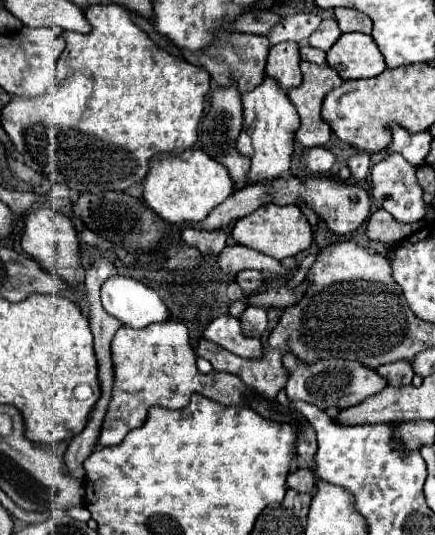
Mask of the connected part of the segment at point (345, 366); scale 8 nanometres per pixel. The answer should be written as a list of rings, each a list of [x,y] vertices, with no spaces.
[[[286,354],[282,358],[282,362],[290,372],[290,378],[288,378],[288,384],[286,384],[288,398],[292,402],[304,400],[304,402],[314,404],[322,410],[326,410],[326,408],[342,410],[342,408],[362,404],[362,400],[382,392],[384,386],[386,386],[386,380],[382,376],[378,376],[370,368],[362,368],[362,364],[354,362],[354,360],[332,358],[332,360],[318,360],[314,364],[302,364],[292,354]]]

